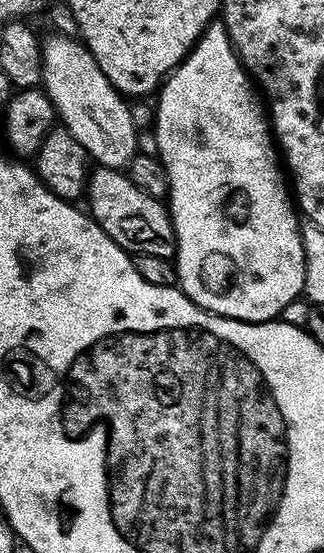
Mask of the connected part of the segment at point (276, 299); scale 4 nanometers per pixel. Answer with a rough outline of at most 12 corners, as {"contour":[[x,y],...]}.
{"contour":[[223,27],[159,86],[180,292],[279,318],[302,221]]}

